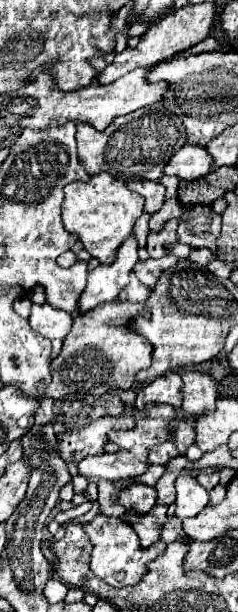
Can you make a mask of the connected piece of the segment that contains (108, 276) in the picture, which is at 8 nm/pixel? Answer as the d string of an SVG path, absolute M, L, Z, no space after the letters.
M134 236L126 238L126 242L118 248L118 258L110 266L98 266L88 272L88 284L78 300L76 314L82 316L96 308L102 302L114 302L122 286L128 282L128 272L138 262L138 244Z

